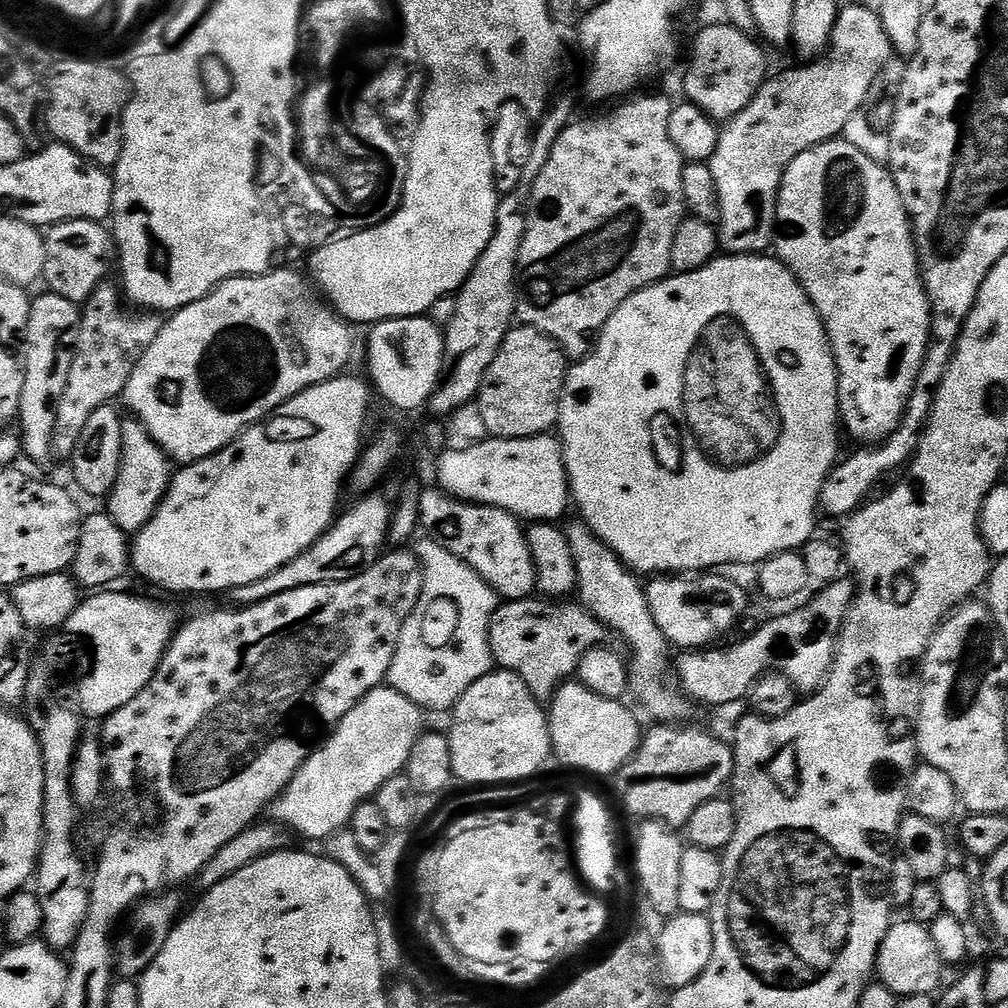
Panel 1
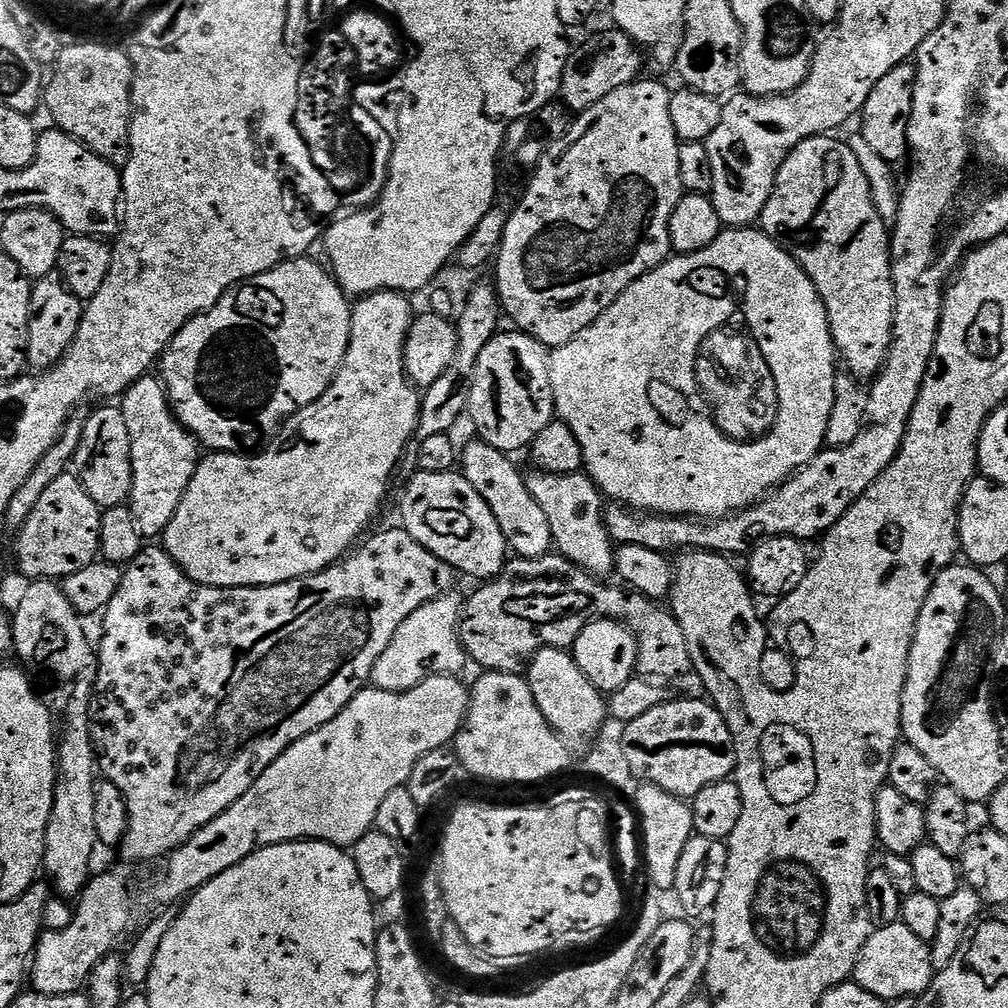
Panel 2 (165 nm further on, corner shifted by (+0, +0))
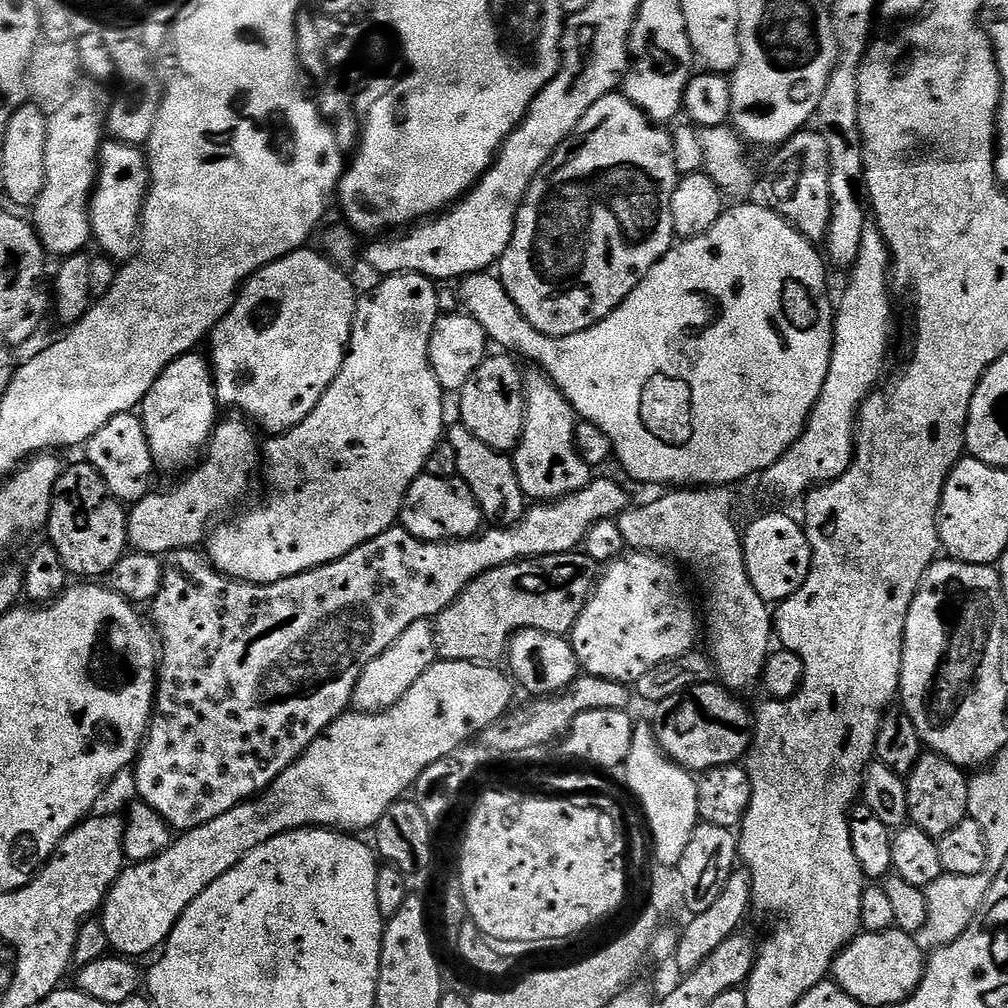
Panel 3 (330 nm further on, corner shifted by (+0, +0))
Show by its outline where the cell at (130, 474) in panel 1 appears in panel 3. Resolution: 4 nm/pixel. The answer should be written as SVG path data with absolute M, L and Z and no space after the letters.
M190 351L174 358L162 374L150 386L138 409L150 448L153 465L164 472L180 472L191 469L201 459L218 423L216 391L212 386L212 373L207 359Z

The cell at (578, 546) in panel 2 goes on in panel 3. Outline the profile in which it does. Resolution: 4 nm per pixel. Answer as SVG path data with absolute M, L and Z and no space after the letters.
M539 370L531 371L525 371L522 376L524 381L524 429L520 435L520 443L514 449L514 463L518 482L522 486L525 497L532 502L551 502L582 490L594 479L594 468L580 457L577 444L578 417L570 406L570 402L557 390L551 378Z

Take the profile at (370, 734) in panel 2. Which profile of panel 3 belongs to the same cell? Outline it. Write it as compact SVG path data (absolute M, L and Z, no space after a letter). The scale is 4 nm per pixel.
M437 659L394 706L382 712L349 710L339 716L324 731L324 735L318 737L271 784L270 790L245 800L226 814L218 814L218 818L202 826L177 835L172 845L164 852L159 852L153 860L129 863L112 883L102 905L102 923L109 949L124 958L137 958L152 951L155 953L174 930L186 906L190 906L190 902L194 902L194 898L198 898L198 894L202 894L210 882L226 874L226 870L250 854L250 850L278 834L309 826L343 830L348 834L359 833L359 828L375 829L382 814L386 814L388 807L407 793L404 792L407 788L409 791L415 785L426 766L465 747L472 735L473 739L513 707L513 681L507 675L504 677L498 669L486 664L472 664L469 660Z

